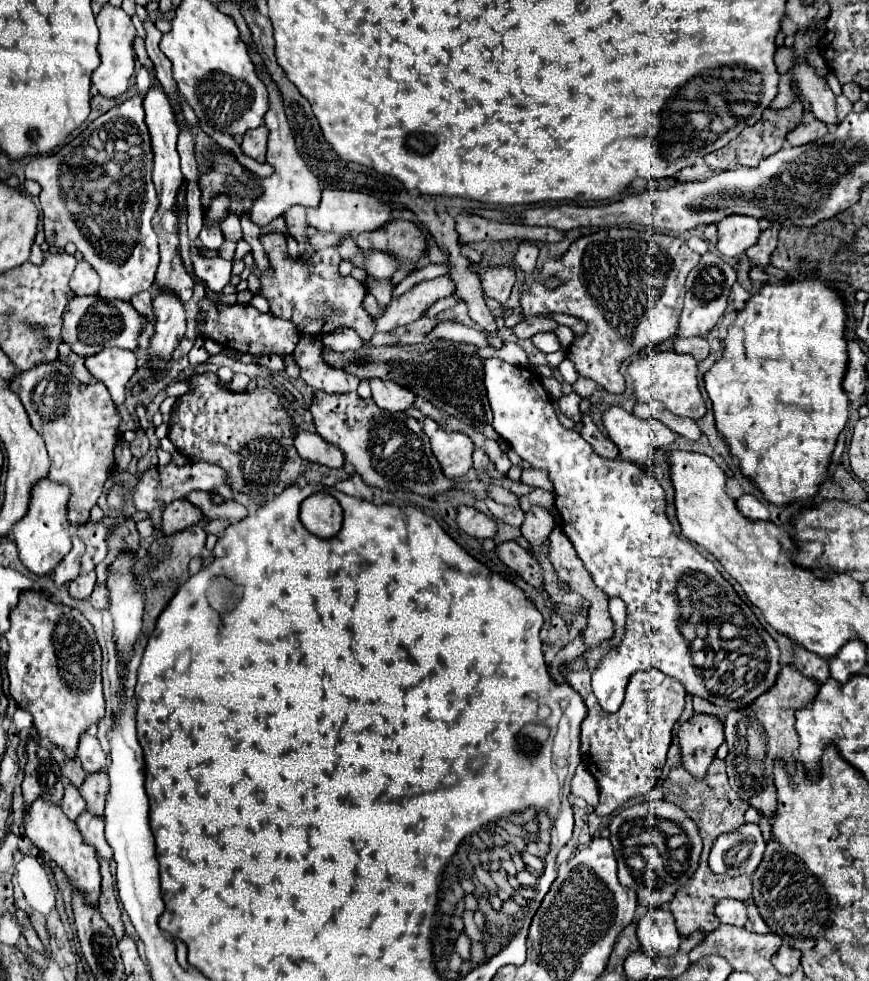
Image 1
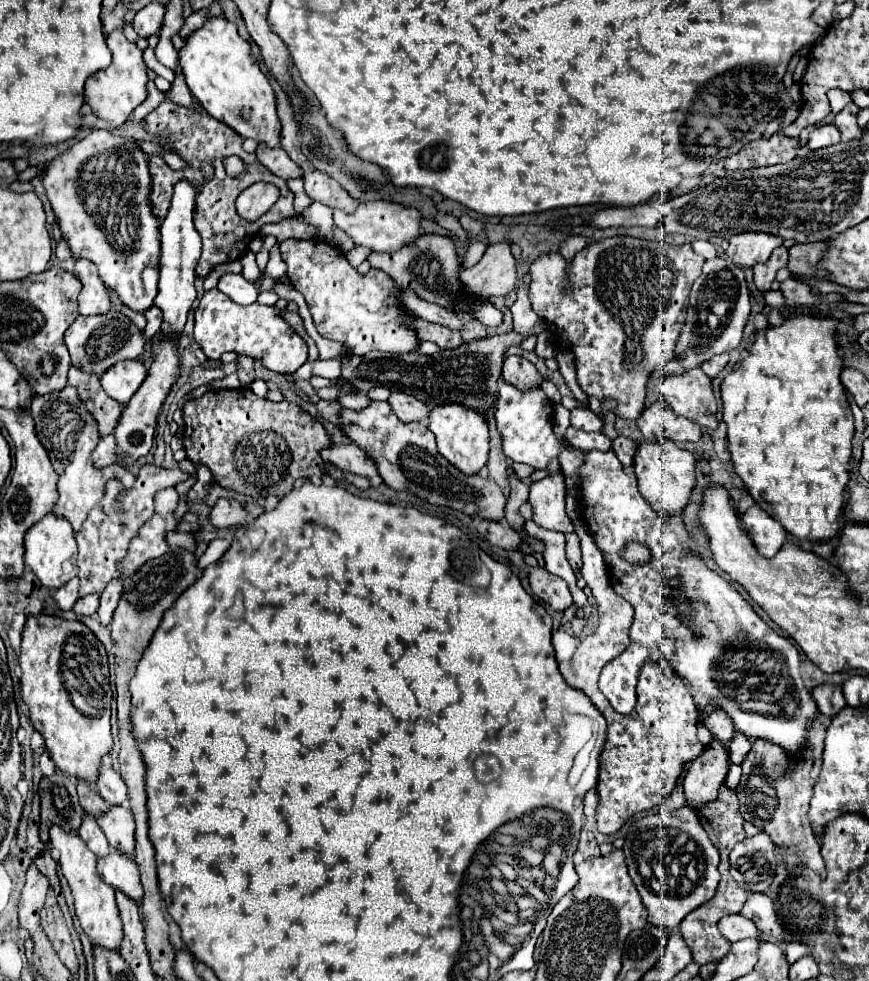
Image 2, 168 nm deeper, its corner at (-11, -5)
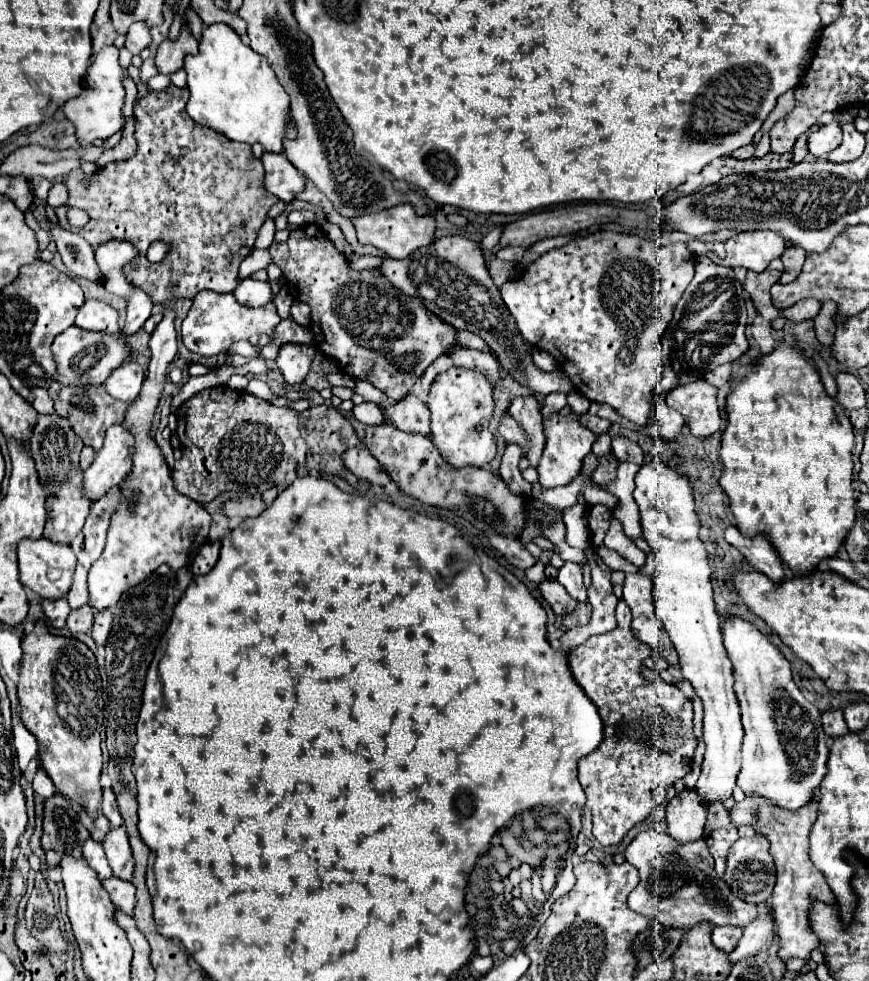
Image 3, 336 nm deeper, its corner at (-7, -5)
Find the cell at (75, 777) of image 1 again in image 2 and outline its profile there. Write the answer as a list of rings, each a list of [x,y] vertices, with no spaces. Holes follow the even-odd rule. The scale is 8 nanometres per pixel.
[[[80,779],[76,787],[78,787],[78,795],[80,795],[80,805],[84,811],[98,815],[98,813],[104,813],[108,809],[108,803],[98,795],[98,791],[94,789],[92,783],[86,783]]]

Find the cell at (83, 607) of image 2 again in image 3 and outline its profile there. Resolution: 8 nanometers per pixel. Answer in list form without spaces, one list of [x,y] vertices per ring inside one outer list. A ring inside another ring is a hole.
[[[84,605],[78,611],[72,611],[68,617],[68,629],[72,633],[88,633],[94,625],[94,609],[90,605]]]

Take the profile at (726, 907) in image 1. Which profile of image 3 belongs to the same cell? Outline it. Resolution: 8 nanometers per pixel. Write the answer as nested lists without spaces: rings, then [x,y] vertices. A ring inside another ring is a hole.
[[[732,925],[712,929],[712,943],[714,943],[716,949],[720,949],[724,953],[730,953],[736,947],[740,937],[742,937],[742,929],[732,927]]]

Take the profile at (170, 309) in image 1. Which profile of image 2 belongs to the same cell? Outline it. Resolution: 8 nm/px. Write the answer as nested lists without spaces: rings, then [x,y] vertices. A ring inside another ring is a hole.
[[[160,331],[158,335],[154,335],[154,339],[150,339],[150,343],[152,343],[154,361],[150,365],[148,377],[142,383],[142,389],[138,389],[138,393],[134,393],[128,407],[122,411],[118,427],[114,429],[114,435],[118,441],[118,455],[122,457],[122,461],[120,461],[122,467],[134,465],[140,457],[148,455],[148,451],[152,447],[152,439],[154,439],[154,431],[156,431],[156,417],[160,413],[160,407],[162,407],[166,395],[170,393],[170,389],[174,387],[174,383],[178,381],[178,371],[180,371],[180,355],[176,351],[178,343],[172,337],[168,337],[166,331]]]

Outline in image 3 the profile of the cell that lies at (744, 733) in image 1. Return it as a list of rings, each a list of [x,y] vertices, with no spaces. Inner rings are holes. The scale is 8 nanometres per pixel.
[[[746,797],[730,811],[730,819],[736,827],[750,825],[756,829],[756,833],[764,835],[770,841],[770,855],[776,861],[776,887],[770,903],[776,917],[776,935],[780,937],[778,957],[782,963],[796,957],[808,961],[810,953],[820,947],[820,939],[816,933],[812,933],[808,919],[812,903],[822,901],[828,905],[836,905],[834,893],[828,887],[824,873],[820,873],[810,861],[808,835],[816,821],[816,813],[818,801],[814,801],[814,805],[806,805],[806,809],[798,809],[798,813],[786,813],[784,809],[778,809],[778,813],[774,813],[774,809],[770,809],[770,801],[762,797]]]

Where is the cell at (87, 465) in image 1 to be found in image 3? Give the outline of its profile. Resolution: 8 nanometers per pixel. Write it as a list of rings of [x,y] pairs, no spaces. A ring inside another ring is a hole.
[[[56,413],[38,417],[38,423],[34,427],[34,433],[30,437],[30,455],[36,463],[40,485],[46,489],[46,527],[44,537],[52,543],[70,543],[80,529],[84,527],[84,521],[90,511],[90,503],[82,497],[82,469],[78,465],[78,457],[82,451],[82,441],[74,437],[70,423]]]

